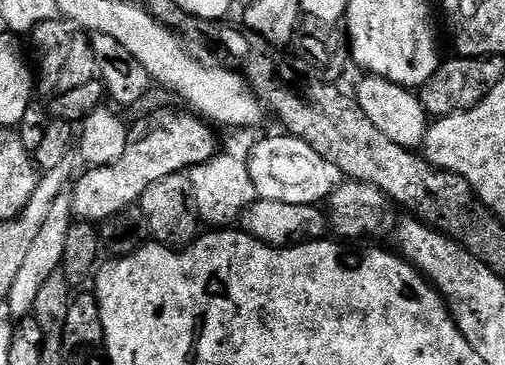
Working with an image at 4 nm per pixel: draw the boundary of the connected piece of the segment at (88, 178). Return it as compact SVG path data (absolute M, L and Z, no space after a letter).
M155 109L152 113L147 113L134 126L127 130L127 142L125 151L108 165L96 165L88 168L88 173L83 173L75 181L75 190L69 193L71 198L72 214L83 223L102 223L110 217L134 206L157 179L165 179L174 173L187 173L193 167L205 163L209 158L216 156L215 133L216 130L203 117L194 112L178 113L175 109Z

